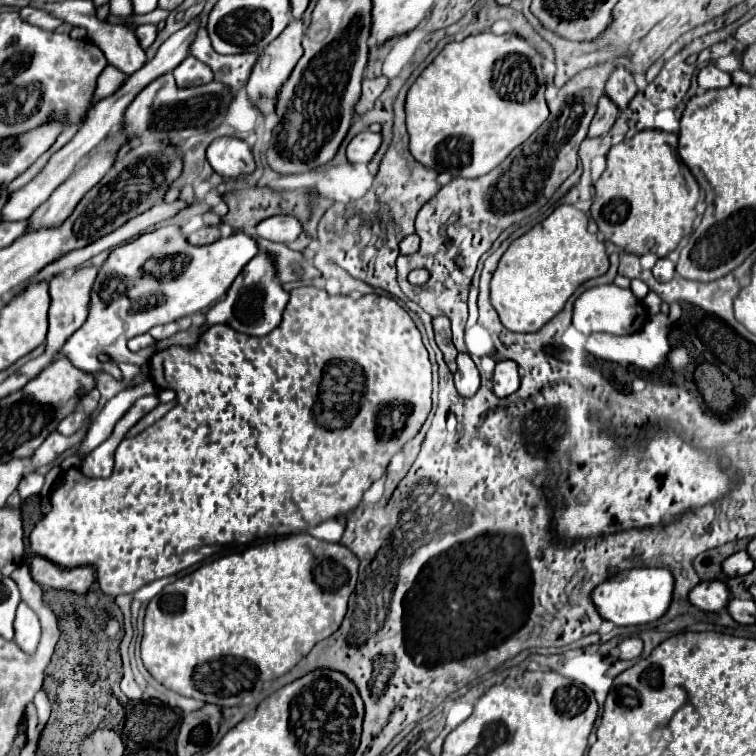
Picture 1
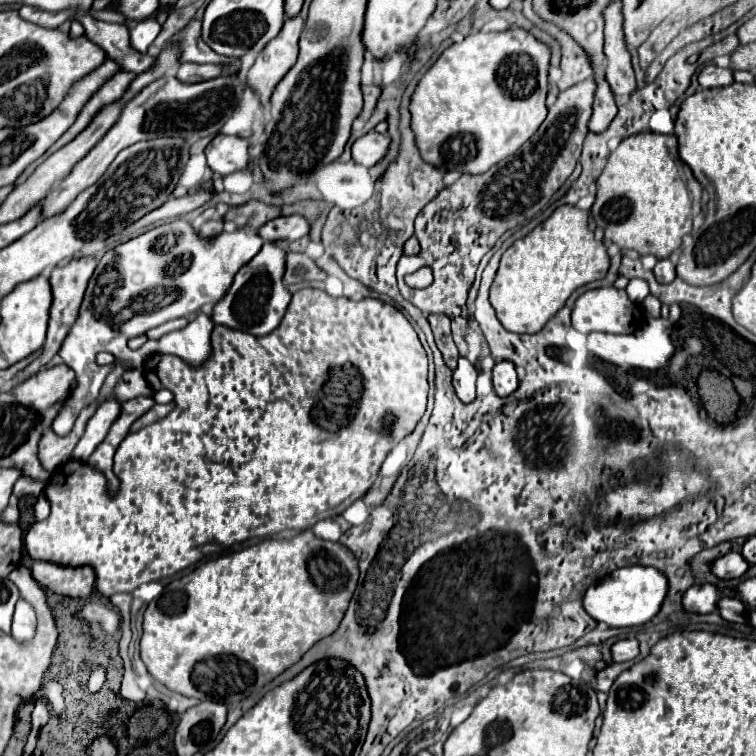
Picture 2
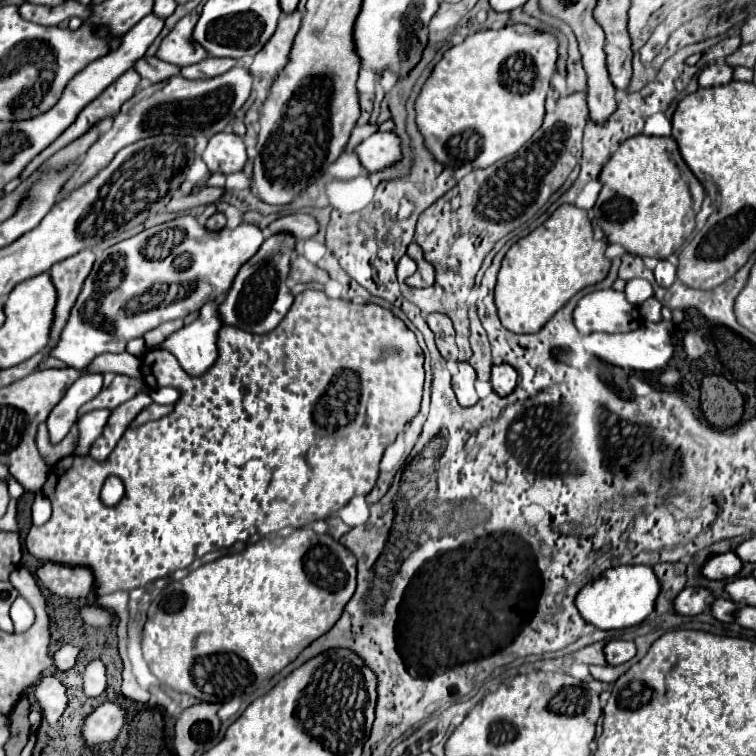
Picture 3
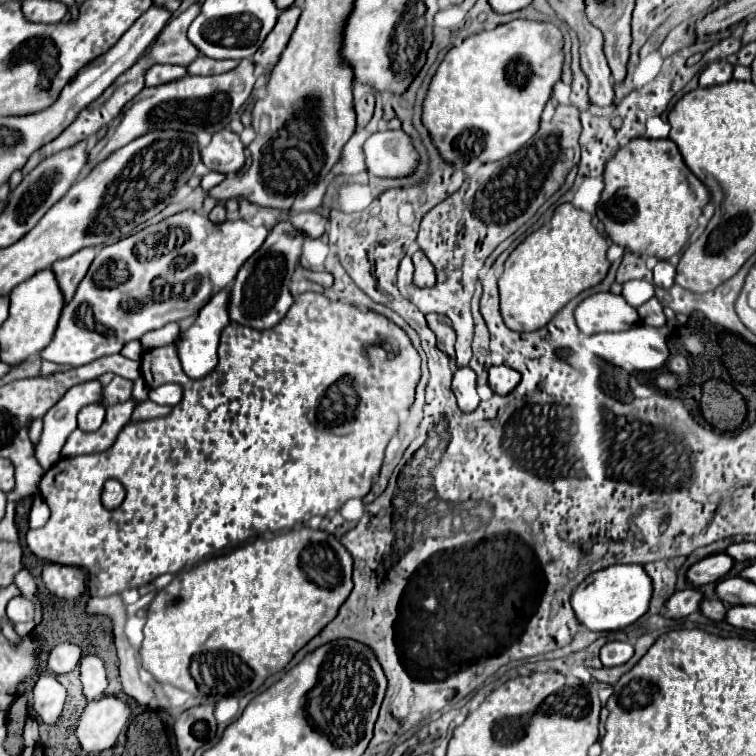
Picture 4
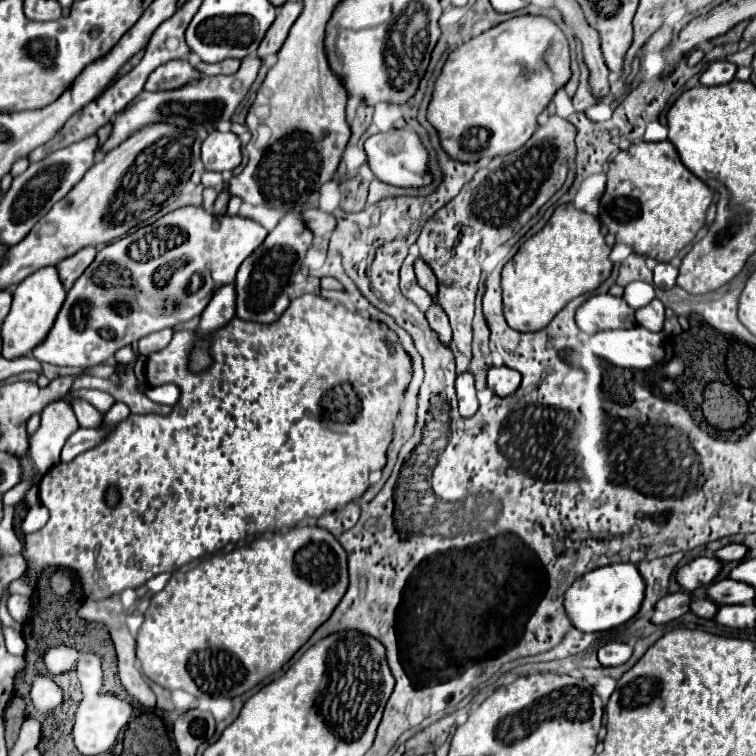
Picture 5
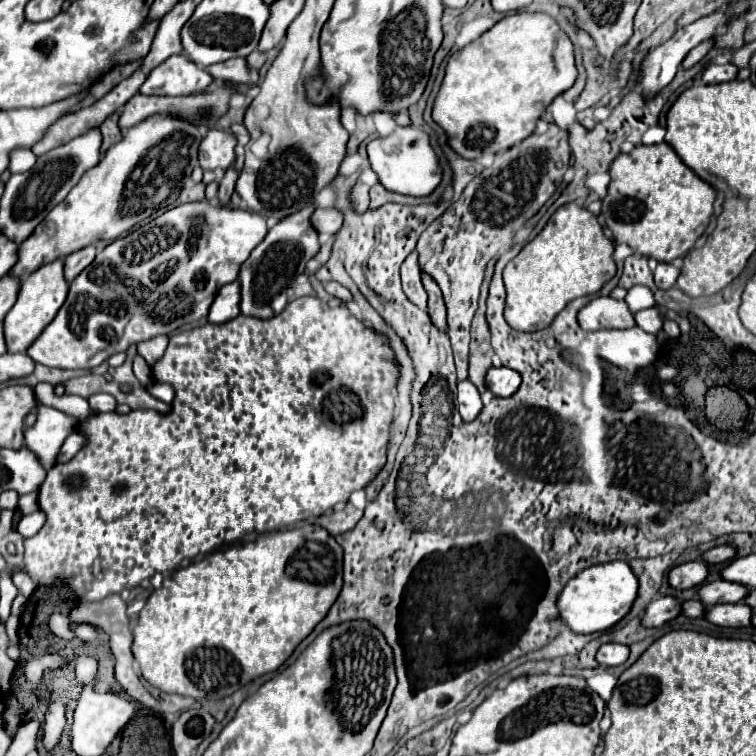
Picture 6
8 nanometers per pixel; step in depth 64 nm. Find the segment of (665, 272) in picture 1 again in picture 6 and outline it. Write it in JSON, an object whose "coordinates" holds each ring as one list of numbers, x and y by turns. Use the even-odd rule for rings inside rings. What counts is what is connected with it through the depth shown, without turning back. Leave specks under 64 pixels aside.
{"coordinates":[[660,262,658,268,654,270,654,282,656,282,658,288,664,288,664,290,666,290,666,288,672,288,672,286,676,284,678,274,680,274,678,268,674,268,672,264]]}

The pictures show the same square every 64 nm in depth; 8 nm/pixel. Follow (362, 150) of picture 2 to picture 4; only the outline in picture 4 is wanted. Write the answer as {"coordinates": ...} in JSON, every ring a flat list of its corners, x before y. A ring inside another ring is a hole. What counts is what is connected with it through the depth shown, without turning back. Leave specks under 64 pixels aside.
{"coordinates":[[402,130,376,132,364,142,366,168,374,176,398,178,414,170,418,154]]}

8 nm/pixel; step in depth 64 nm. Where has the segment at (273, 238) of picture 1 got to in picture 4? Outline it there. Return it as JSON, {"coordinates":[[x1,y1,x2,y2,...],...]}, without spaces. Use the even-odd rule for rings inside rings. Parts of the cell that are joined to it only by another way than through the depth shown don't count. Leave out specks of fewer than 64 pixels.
{"coordinates":[[298,212,290,214,288,222,300,230,302,234,308,234,310,238,320,238,326,232,326,220,316,212]]}

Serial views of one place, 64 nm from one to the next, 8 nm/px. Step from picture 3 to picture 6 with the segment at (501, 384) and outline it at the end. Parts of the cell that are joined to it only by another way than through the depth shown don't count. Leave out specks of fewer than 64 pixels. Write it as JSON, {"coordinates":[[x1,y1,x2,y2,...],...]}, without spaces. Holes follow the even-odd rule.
{"coordinates":[[490,368,486,374,486,386,496,394,496,396,512,396,518,386,520,386,520,374,510,368]]}

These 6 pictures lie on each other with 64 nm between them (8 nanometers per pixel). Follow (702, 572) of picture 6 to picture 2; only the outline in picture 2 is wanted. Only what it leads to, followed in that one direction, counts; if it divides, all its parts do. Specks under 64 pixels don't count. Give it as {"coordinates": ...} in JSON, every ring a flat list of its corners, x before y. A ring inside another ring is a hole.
{"coordinates":[[730,552,714,562,712,572,718,578,740,578,748,568,750,568,750,564,744,560,744,556,740,552]]}

